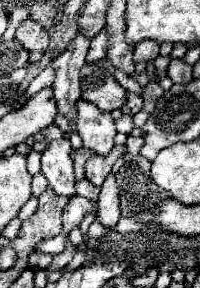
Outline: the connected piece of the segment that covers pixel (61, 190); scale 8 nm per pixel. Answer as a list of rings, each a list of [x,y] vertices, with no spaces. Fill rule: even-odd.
[[[68,139],[50,141],[50,147],[42,153],[42,175],[58,195],[74,197],[76,179],[72,169],[72,145]]]

